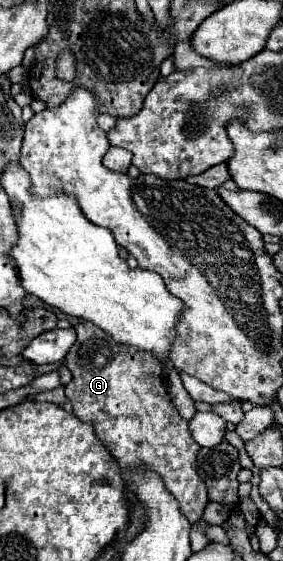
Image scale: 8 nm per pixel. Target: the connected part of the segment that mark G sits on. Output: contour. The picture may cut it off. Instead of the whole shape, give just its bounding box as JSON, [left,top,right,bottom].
[65,321,209,523]

